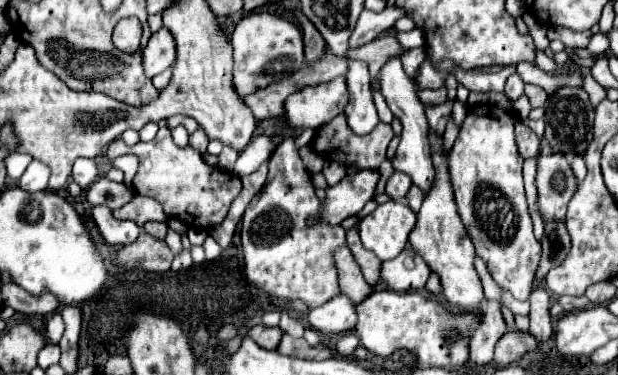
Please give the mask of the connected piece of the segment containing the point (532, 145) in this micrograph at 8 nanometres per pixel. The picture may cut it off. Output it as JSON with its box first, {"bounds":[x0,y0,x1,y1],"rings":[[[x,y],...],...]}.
{"bounds":[516,120,540,158],"rings":[[[518,120],[518,122],[516,122],[516,144],[518,144],[518,150],[520,150],[520,156],[522,156],[522,158],[532,158],[532,156],[538,154],[540,140],[538,140],[538,136],[526,126],[524,120]]]}

